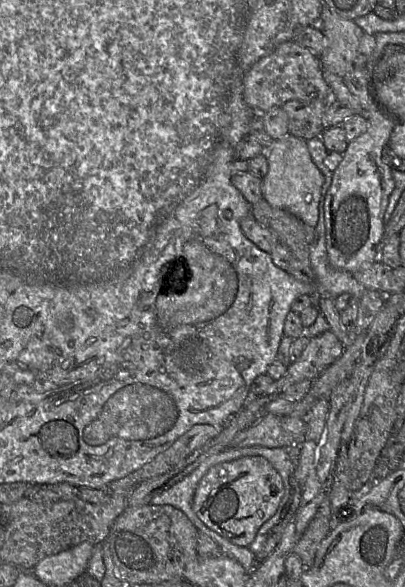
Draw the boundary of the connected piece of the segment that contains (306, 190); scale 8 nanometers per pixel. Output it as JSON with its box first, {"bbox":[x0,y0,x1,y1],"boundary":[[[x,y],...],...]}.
{"bbox":[262,134,325,227],"boundary":[[[287,134],[274,140],[265,153],[269,170],[262,178],[263,198],[272,206],[285,209],[315,227],[319,220],[319,201],[325,177],[311,157],[307,140]]]}

